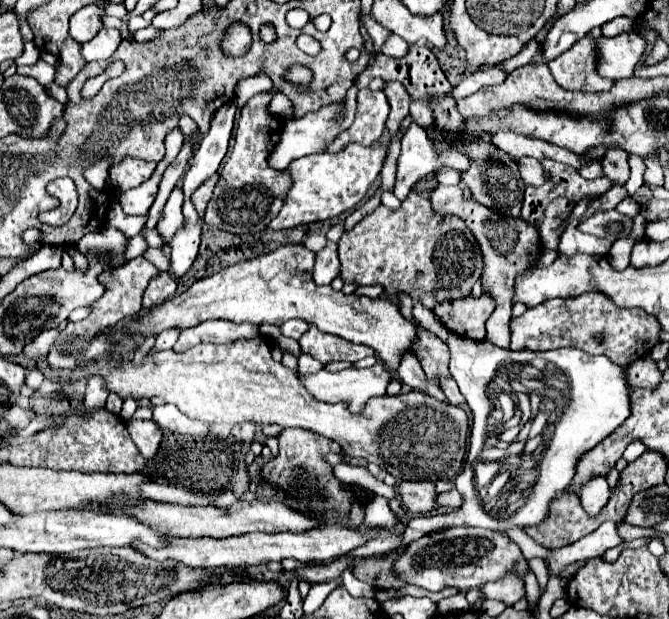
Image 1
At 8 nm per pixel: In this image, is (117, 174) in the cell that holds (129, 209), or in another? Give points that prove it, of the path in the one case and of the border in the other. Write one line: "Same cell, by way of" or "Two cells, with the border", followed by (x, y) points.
Two cells, with the border (119, 194), (121, 192), (127, 191), (128, 189), (141, 185), (144, 181), (147, 181), (154, 172)

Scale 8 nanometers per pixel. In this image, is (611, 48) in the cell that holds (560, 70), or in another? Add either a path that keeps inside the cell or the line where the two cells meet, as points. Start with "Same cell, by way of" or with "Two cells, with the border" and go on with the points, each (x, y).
Two cells, with the border (597, 39), (597, 58), (599, 59), (597, 64), (597, 72), (602, 77), (607, 77), (608, 79), (614, 80), (615, 82)

